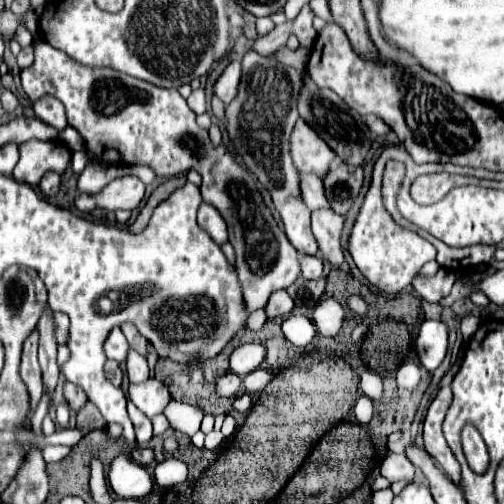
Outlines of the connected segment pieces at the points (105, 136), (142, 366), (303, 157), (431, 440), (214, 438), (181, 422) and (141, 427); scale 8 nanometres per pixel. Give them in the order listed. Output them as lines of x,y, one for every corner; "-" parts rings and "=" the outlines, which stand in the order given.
47,42
35,44
35,62
33,66
21,70
21,84
25,94
31,98
31,102
41,98
43,94
53,94
55,98
59,98
65,104
67,122
79,130
79,134
87,144
87,150
91,150
95,154
95,160
99,162
143,164
149,166
157,174
157,178
171,178
177,176
177,170
195,168
203,178
201,184
203,200
215,206
227,222
229,242
233,244
237,254
235,268
239,274
243,298
249,312
263,308
271,292
289,288
299,278
301,274
299,258
297,258
299,252
291,246
285,232
277,226
269,208
263,204
263,198
255,186
253,176
241,164
235,162
235,158
227,152
225,146
213,148
207,130
197,126
195,112
187,106
185,98
177,92
177,88
159,88
145,80
137,80
109,68
81,66
79,62
73,62
73,58
69,58
65,52
49,46
=
129,348
129,354
127,354
127,376
129,376
129,382
143,382
149,378
149,366
147,366
147,360
145,356
141,356
137,350
=
299,118
291,134
291,158
301,174
325,178
331,164
337,160
337,154
307,122
303,122
303,118
=
441,388
435,400
429,406
429,412
425,416
425,426
423,426
423,446
425,450
439,462
439,466
445,470
445,474
459,486
461,484
461,466
455,460
453,452
449,450
443,434
441,434
441,424
445,418
445,412
451,402
451,388
=
211,431
205,436
204,448
207,450
216,450
225,440
225,437
221,432
=
171,400
165,406
163,414
167,416
173,430
183,432
187,436
193,436
199,430
201,420
203,420
203,410
201,408
185,404
185,402
177,402
177,400
=
133,402
127,404
127,410
129,410
129,418
131,418
133,426
135,426
137,446
145,446
151,440
151,436
153,436
153,432
151,432
151,420

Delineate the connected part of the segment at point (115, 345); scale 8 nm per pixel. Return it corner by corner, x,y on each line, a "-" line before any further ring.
115,326
115,328
109,332
109,338
105,340
105,346
103,346
105,356
107,356
109,360
123,362
123,360
125,360
125,354
127,354
127,348
129,348
129,344
127,344
121,328

